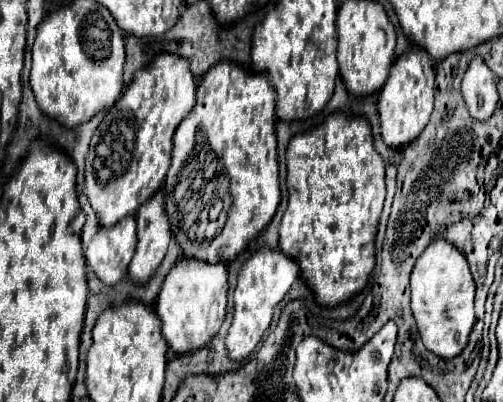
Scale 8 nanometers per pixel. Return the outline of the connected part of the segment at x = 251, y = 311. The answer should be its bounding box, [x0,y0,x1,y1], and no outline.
[225,248,299,362]

